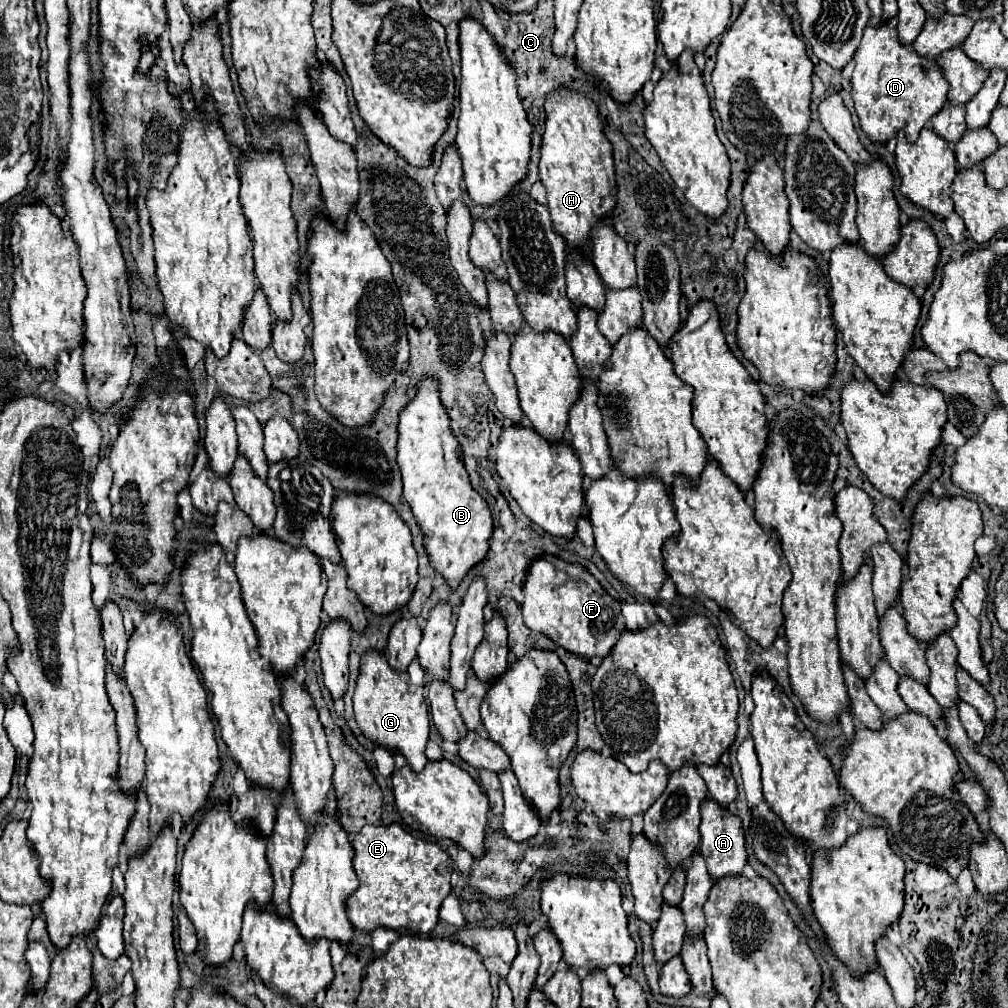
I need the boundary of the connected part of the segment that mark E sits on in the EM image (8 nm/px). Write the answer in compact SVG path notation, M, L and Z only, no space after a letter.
M400 824L366 825L352 842L354 870L360 886L346 900L346 914L354 928L372 932L378 926L428 934L438 924L442 900L452 890L452 858L438 846L414 838Z

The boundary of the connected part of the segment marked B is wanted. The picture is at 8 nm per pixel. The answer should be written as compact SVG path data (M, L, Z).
M424 376L416 396L398 416L398 466L404 482L404 498L422 526L430 562L446 582L456 588L466 572L486 556L492 536L492 516L482 496L470 486L468 472L460 460L460 444L450 428L450 416L438 394L440 380Z

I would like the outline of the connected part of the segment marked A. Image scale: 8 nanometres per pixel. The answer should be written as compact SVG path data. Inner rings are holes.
M712 798L702 800L700 812L702 812L700 850L702 850L704 858L706 858L710 874L714 874L716 880L722 878L722 876L728 876L728 874L742 874L742 868L744 868L744 864L748 860L746 846L744 846L742 820L738 816L734 816L728 808L724 808L718 802L714 802Z

